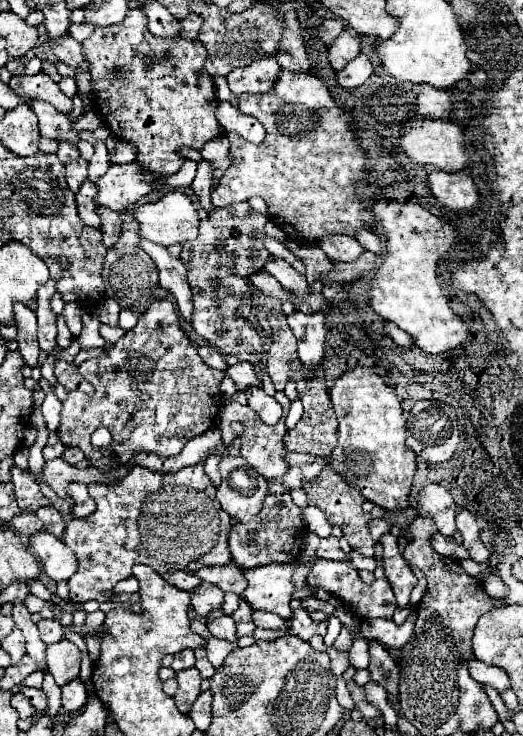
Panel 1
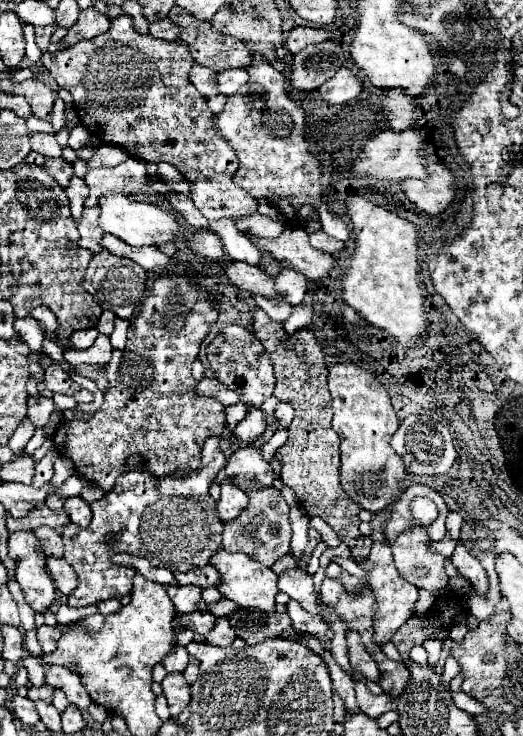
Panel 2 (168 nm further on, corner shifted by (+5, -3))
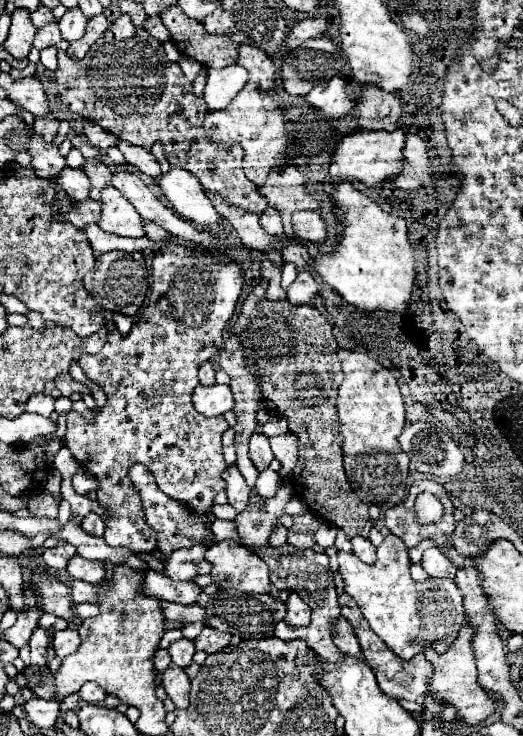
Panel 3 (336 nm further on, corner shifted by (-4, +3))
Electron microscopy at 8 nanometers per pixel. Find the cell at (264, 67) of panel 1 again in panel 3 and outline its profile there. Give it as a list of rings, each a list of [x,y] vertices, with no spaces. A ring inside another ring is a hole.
[[[240,64],[226,66],[222,70],[208,70],[208,82],[204,88],[204,100],[208,110],[220,110],[228,106],[230,98],[238,94],[248,82],[248,70]]]

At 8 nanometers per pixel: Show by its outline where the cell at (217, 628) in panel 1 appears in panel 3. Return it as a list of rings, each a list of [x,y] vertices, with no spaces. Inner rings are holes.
[[[164,602],[160,604],[164,606],[164,616],[168,622],[182,626],[182,624],[192,624],[192,622],[202,622],[206,624],[206,610],[198,604],[192,606],[184,606],[184,604],[176,604],[176,602]]]

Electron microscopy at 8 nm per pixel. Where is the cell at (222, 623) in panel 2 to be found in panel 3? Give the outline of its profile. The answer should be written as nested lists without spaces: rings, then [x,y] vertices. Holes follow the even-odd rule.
[[[204,626],[200,636],[194,640],[196,644],[196,650],[204,650],[206,654],[212,654],[212,652],[220,652],[224,646],[230,644],[230,634],[228,632],[220,632],[212,626]]]

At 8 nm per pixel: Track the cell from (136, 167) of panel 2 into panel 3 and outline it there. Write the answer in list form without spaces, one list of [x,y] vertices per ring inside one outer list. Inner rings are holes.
[[[86,160],[86,164],[82,166],[82,170],[88,174],[90,184],[92,184],[92,188],[90,188],[90,198],[92,198],[92,200],[100,200],[102,188],[104,188],[106,184],[110,184],[110,180],[112,180],[110,168],[108,168],[106,164],[98,162],[98,160]]]

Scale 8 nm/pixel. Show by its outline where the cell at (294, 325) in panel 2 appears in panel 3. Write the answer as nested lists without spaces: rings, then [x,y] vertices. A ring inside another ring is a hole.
[[[300,272],[298,278],[294,280],[294,284],[288,288],[288,300],[294,306],[302,306],[302,304],[312,304],[314,296],[318,294],[318,282],[314,280],[314,276],[310,272]]]

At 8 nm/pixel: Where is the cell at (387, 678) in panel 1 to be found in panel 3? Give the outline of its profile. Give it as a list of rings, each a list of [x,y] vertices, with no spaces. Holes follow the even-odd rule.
[[[340,618],[340,620],[334,624],[334,630],[336,630],[336,636],[334,636],[336,646],[338,646],[344,654],[348,654],[348,656],[358,658],[358,660],[364,660],[360,642],[358,642],[358,638],[356,638],[356,634],[354,634],[350,622],[348,622],[346,618]]]

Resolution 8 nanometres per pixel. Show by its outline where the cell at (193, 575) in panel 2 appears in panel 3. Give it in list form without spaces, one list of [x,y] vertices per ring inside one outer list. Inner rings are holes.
[[[208,546],[180,548],[172,556],[162,556],[166,564],[166,576],[174,580],[194,580],[196,574],[210,574],[212,566],[204,558]]]

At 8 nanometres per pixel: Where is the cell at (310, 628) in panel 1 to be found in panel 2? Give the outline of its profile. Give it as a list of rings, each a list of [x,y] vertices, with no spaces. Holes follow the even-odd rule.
[[[239,608],[235,610],[229,618],[229,624],[235,628],[237,638],[245,640],[249,646],[263,642],[265,638],[279,636],[283,630],[291,628],[291,620],[287,614],[273,612],[273,616],[259,616],[259,612],[249,610],[249,608]]]

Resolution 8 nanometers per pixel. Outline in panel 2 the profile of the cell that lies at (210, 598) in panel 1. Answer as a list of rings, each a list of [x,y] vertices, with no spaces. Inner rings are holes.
[[[165,586],[169,598],[175,604],[175,610],[179,614],[195,612],[197,602],[201,600],[201,588],[199,586]]]

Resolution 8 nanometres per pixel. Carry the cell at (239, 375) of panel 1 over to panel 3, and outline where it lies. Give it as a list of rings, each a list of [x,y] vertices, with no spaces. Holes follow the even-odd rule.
[[[226,384],[196,386],[192,392],[192,402],[200,414],[218,416],[234,408],[234,394]]]

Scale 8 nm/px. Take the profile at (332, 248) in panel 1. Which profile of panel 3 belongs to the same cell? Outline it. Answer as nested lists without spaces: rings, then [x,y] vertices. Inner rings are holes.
[[[296,212],[292,216],[292,226],[294,226],[294,234],[304,240],[310,242],[328,240],[328,228],[322,222],[322,218],[318,218],[318,212]]]

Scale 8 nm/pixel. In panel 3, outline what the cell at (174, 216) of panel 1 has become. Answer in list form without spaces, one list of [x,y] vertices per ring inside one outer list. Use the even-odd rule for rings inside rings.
[[[112,184],[104,186],[102,190],[102,216],[98,226],[102,226],[102,230],[106,232],[120,236],[130,236],[130,238],[146,236],[140,214]]]

